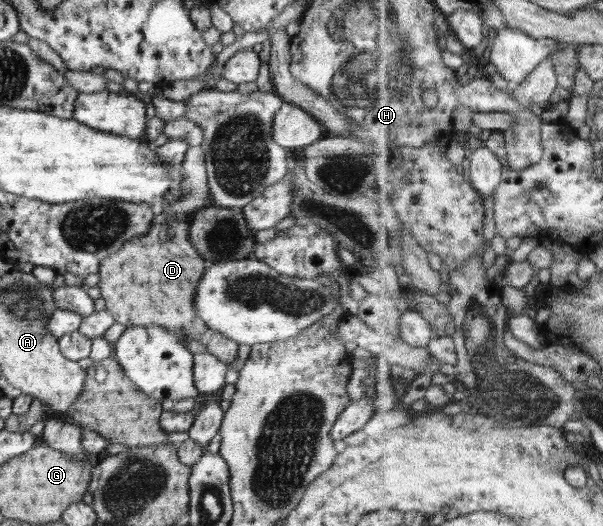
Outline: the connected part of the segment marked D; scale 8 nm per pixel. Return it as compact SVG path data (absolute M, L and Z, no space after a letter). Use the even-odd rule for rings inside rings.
M155 211L148 232L142 236L132 238L124 244L122 250L116 254L108 254L100 260L98 273L100 276L98 287L104 298L108 312L112 313L115 322L130 326L162 326L180 334L189 340L200 342L204 340L208 325L200 319L200 315L194 311L194 298L198 290L198 280L202 278L205 268L209 265L200 257L200 253L194 249L188 238L189 218L186 214L168 214Z

